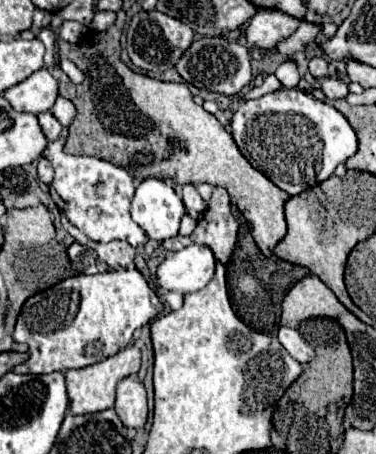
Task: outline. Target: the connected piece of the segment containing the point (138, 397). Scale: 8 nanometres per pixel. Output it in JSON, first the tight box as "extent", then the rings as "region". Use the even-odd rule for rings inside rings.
{"extent":[116,375,146,429],"region":[[[136,375],[122,379],[116,387],[116,413],[126,427],[140,429],[146,423],[146,389]]]}

